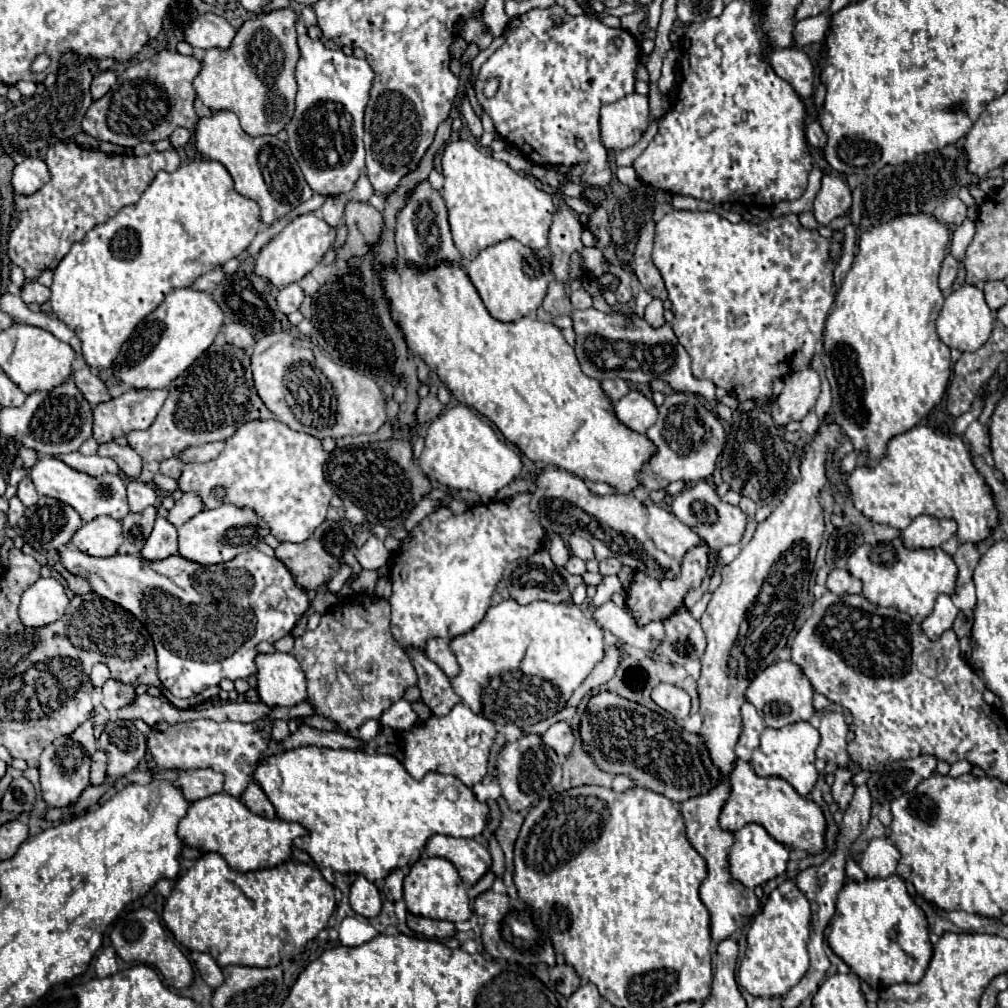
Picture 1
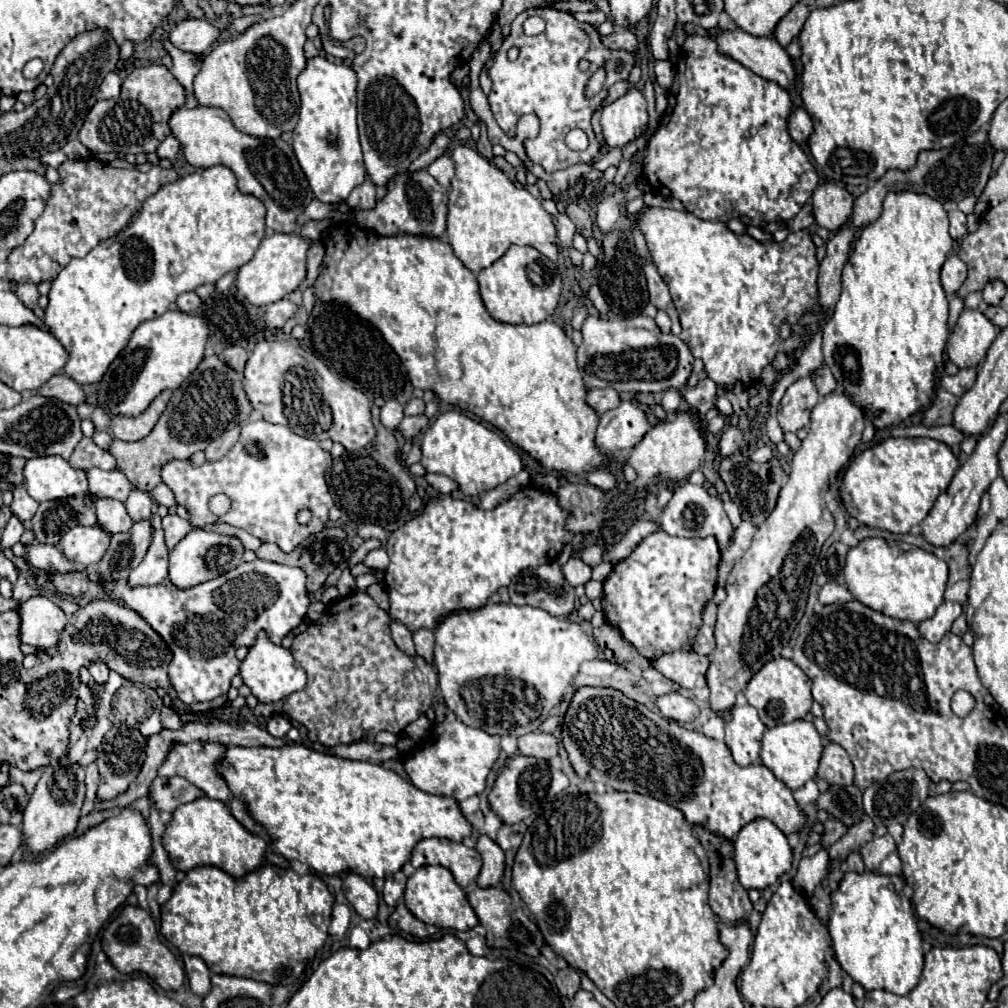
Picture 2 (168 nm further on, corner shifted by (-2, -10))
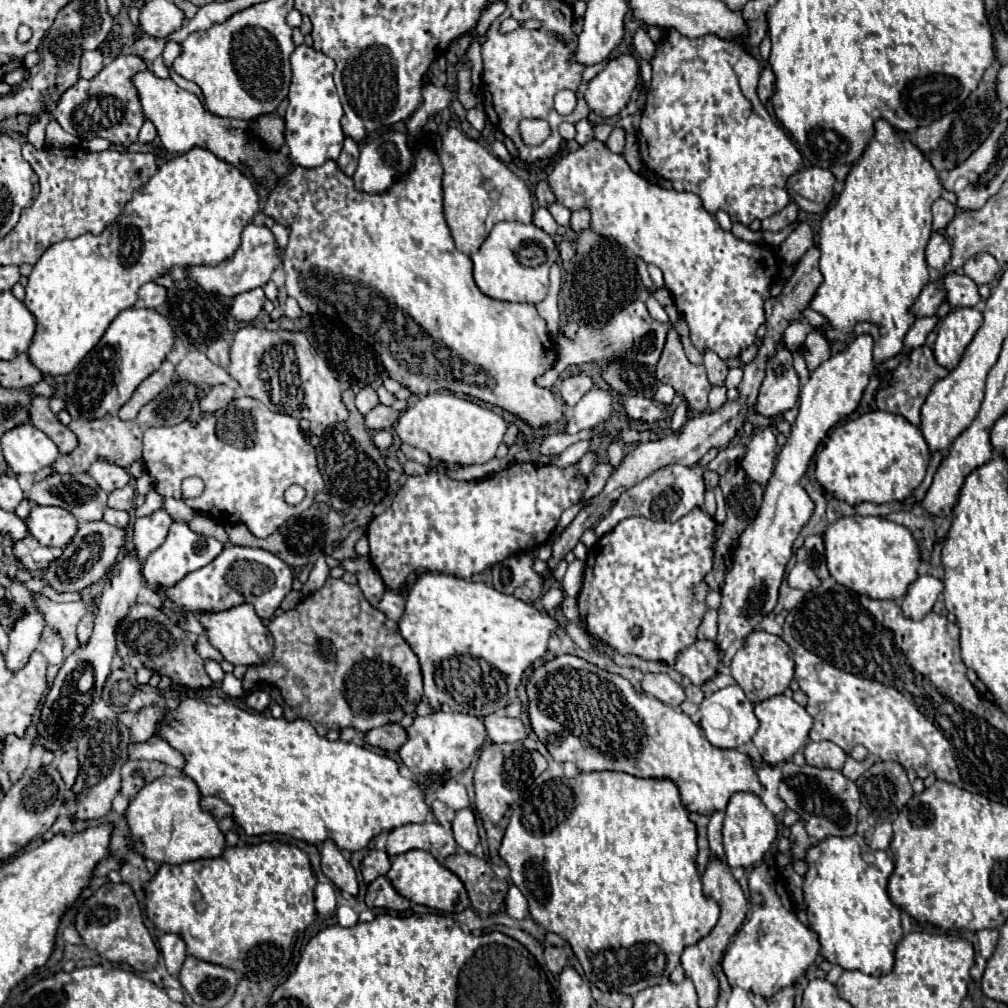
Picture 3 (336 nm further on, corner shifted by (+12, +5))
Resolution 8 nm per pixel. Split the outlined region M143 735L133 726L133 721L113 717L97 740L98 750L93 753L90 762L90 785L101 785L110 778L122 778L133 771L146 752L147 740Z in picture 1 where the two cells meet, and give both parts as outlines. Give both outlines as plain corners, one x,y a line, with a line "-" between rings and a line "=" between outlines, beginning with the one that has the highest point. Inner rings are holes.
112,718
98,738
98,749
107,755
106,775
122,778
140,764
145,755
147,740
133,726
133,721
=
98,749
90,762
90,785
101,785
108,782
106,775
107,755
104,750

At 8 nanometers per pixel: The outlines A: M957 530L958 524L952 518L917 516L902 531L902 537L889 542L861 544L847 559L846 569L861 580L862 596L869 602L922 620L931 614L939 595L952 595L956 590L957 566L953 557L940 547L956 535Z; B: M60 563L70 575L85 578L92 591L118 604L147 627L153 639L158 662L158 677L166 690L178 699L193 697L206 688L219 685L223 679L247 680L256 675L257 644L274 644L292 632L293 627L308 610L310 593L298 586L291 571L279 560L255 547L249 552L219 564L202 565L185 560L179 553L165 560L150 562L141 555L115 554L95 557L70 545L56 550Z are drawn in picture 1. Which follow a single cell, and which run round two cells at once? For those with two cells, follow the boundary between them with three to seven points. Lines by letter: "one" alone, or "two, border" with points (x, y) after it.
A: two, border (902, 537), (902, 541), (908, 547), (939, 547)
B: one

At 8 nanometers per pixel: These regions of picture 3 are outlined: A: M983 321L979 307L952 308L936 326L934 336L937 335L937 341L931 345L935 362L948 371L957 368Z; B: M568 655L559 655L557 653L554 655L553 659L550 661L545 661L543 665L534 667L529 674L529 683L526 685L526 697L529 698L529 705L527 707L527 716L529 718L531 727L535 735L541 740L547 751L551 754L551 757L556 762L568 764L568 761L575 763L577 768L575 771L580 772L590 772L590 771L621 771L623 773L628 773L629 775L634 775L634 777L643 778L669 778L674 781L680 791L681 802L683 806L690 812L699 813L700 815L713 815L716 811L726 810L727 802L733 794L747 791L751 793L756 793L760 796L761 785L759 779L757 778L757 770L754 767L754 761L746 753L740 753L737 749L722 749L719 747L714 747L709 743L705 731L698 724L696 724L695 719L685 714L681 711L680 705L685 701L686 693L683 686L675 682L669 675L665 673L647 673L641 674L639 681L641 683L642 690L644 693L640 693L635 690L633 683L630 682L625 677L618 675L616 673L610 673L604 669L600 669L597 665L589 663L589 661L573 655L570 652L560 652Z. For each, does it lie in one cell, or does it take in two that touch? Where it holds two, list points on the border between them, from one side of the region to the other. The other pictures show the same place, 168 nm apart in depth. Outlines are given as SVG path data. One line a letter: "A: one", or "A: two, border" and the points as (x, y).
A: one
B: two, border (644, 693), (655, 696), (666, 704), (678, 709)

